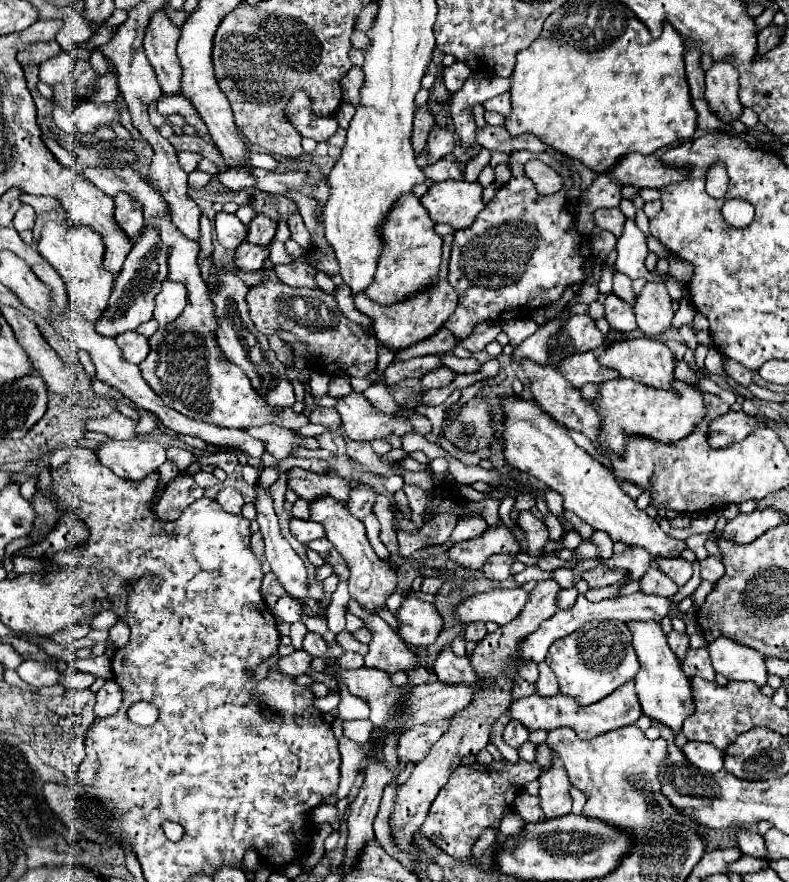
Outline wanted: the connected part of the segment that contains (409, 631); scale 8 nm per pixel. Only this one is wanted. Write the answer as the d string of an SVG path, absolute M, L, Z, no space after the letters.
M404 597L398 613L398 637L408 645L432 645L442 629L442 617L432 603Z

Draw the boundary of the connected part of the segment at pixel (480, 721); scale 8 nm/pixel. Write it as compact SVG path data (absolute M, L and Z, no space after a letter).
M548 579L548 581L538 581L536 587L530 591L530 599L524 607L524 611L512 621L512 623L506 623L504 627L498 627L494 633L488 633L474 649L472 657L470 657L470 663L478 675L478 687L480 691L476 693L474 701L458 711L454 717L452 717L452 725L450 729L442 735L442 739L432 747L432 751L426 755L424 761L420 761L412 775L408 777L406 783L400 785L398 789L398 797L396 797L396 807L390 815L390 821L394 825L394 839L396 839L396 845L408 853L412 853L416 859L418 855L410 849L410 843L412 843L412 837L416 833L416 829L424 823L424 819L428 817L428 811L430 811L430 805L432 801L436 799L436 795L440 793L440 789L446 785L450 773L460 765L462 757L466 755L476 755L480 749L486 747L486 743L490 741L490 725L508 709L508 705L512 703L511 690L513 679L506 675L506 671L516 671L518 663L514 657L516 657L516 649L518 649L518 643L530 635L532 631L538 629L538 625L546 619L550 619L558 607L556 607L556 595L562 591L562 587Z

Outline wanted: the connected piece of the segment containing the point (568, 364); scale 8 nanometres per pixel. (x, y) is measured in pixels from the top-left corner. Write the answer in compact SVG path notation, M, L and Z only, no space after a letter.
M574 353L568 355L564 359L564 363L560 363L558 369L574 387L582 387L586 383L606 383L614 377L618 377L616 371L602 367L596 361L596 353Z

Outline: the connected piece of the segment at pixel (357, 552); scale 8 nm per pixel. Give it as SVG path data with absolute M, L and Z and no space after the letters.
M324 497L324 499L314 499L310 503L310 519L318 521L324 525L326 529L326 537L334 543L336 551L344 557L344 561L350 567L350 597L354 601L358 601L364 609L368 609L370 613L374 613L378 607L382 607L386 603L386 599L394 593L396 587L396 573L390 565L384 565L374 549L370 547L368 539L366 539L366 531L364 531L364 523L358 521L354 515L350 515L350 511L344 507L344 503L336 503L336 499L332 497Z

